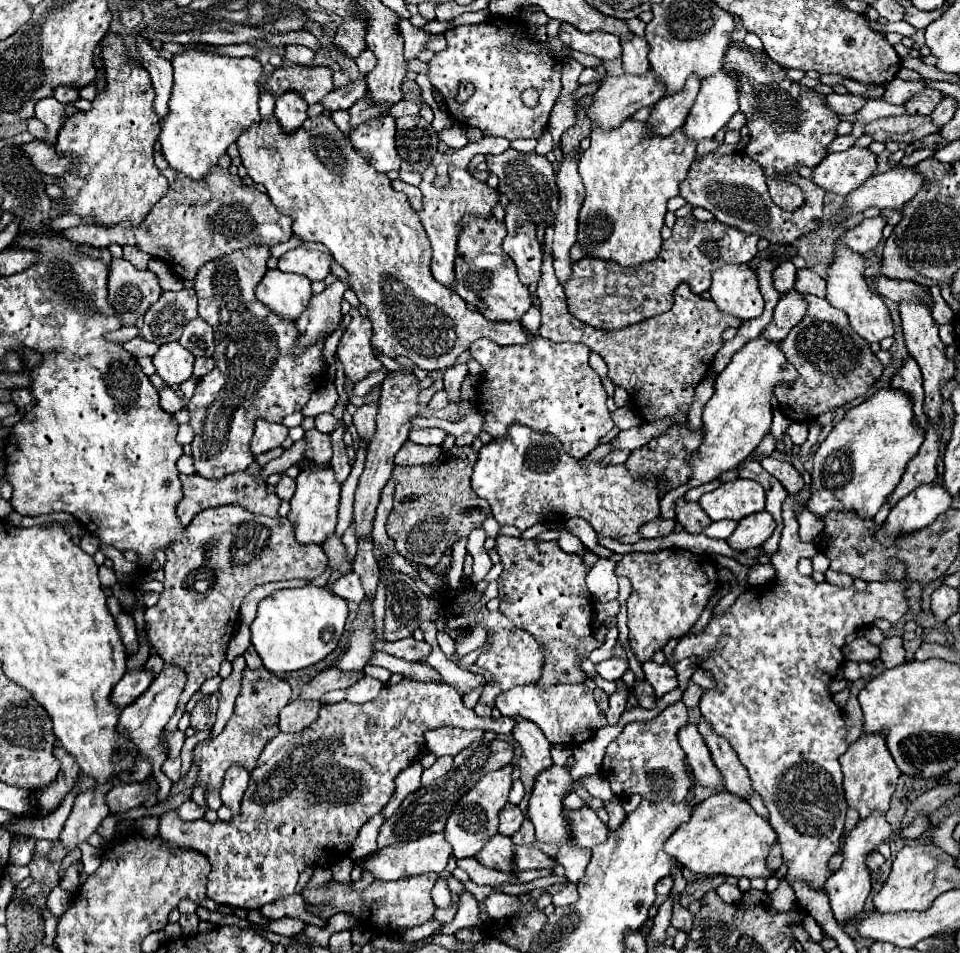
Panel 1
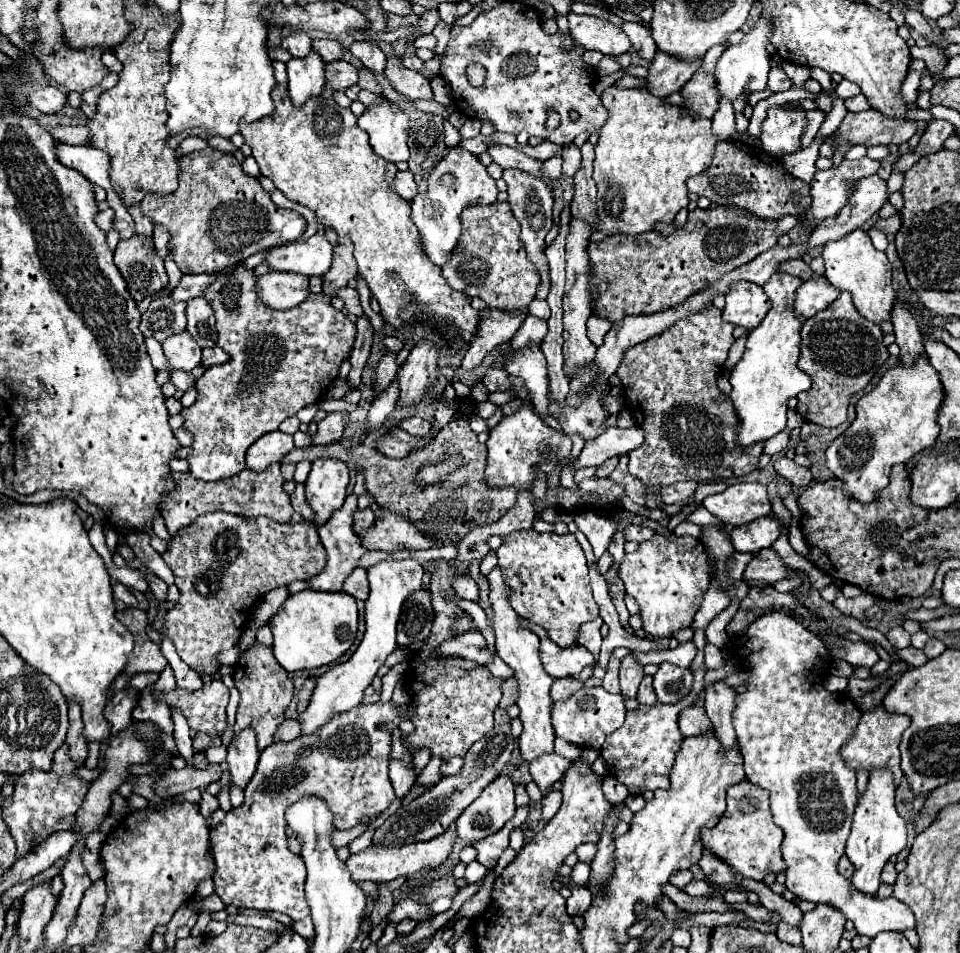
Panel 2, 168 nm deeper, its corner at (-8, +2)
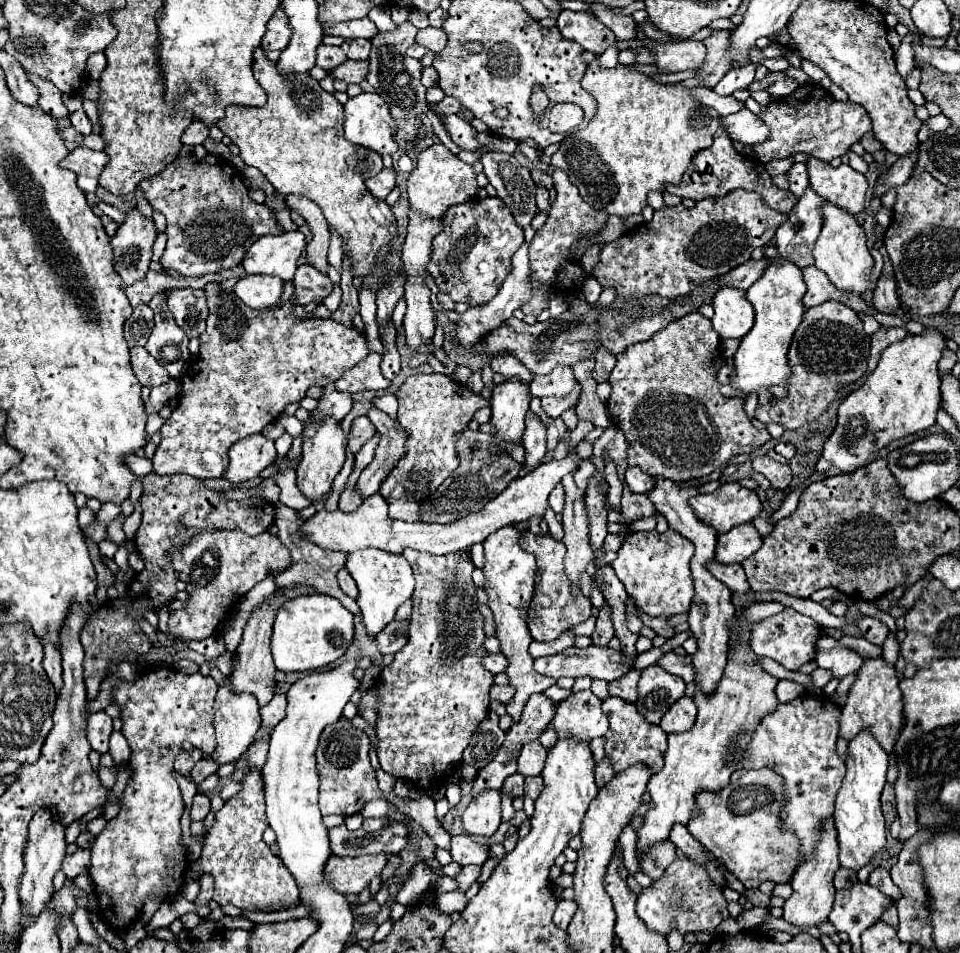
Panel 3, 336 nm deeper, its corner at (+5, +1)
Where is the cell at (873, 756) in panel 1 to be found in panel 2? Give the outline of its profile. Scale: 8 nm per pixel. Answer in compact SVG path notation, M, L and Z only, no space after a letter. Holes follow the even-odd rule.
M882 704L876 706L876 708L872 708L872 710L862 712L862 718L860 718L860 722L856 726L856 734L842 746L844 760L848 762L850 768L854 768L854 770L864 768L868 772L874 770L874 768L878 768L878 766L886 766L888 764L888 768L894 774L896 784L900 784L900 780L904 778L904 774L900 770L900 750L898 750L898 746L900 746L902 732L910 726L910 722L912 720L908 716L904 716L904 714L902 716L900 714L892 714L892 712L884 710Z

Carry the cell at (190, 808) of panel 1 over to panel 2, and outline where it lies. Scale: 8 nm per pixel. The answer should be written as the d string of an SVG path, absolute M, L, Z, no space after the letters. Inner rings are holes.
M202 792L202 800L200 800L200 814L204 818L210 818L212 812L218 810L218 798L208 794L208 792Z

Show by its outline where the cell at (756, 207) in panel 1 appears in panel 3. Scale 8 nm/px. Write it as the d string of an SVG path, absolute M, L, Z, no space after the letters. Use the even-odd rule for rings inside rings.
M721 129L713 135L713 145L699 151L699 155L695 155L695 163L689 167L687 175L683 175L681 183L675 187L667 187L669 193L679 195L683 199L689 197L693 201L701 201L707 197L723 197L735 189L747 189L747 191L757 193L767 207L771 207L773 211L781 211L781 213L789 213L797 203L797 197L791 191L783 191L773 185L771 175L767 173L765 165L759 163L759 159L755 159L755 155L737 153L733 149L729 135Z

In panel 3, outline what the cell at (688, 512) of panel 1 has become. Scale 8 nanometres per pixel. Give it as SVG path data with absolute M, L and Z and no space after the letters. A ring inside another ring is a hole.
M631 467L627 469L625 473L625 481L629 485L629 489L633 493L643 493L643 495L649 495L649 491L655 487L655 479L643 471L637 471L637 467Z

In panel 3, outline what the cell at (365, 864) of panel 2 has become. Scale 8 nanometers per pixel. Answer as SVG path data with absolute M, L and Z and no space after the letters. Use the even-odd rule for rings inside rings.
M331 855L327 861L327 879L335 885L335 891L347 893L361 893L373 877L379 877L383 867L387 865L391 855L361 855L361 857L339 857Z

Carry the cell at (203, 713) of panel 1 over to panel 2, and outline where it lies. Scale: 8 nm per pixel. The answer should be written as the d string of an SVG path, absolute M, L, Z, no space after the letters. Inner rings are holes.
M196 734L194 736L194 752L204 752L210 746L220 744L220 736L208 736L208 734Z

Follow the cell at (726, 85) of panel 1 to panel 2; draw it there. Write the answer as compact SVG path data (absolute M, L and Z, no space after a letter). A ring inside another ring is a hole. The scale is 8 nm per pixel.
M764 16L758 18L754 28L744 34L744 40L740 44L728 46L726 52L720 56L718 66L716 66L716 80L718 80L718 90L722 98L738 98L740 94L752 94L756 90L766 88L768 72L770 72L770 56L766 52L766 46L770 44L770 34L772 34L772 22Z

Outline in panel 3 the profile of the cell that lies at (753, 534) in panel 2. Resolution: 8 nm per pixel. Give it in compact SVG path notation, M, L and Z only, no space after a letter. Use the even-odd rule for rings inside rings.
M743 523L717 539L717 561L719 563L741 563L755 551L759 551L763 539L753 523Z

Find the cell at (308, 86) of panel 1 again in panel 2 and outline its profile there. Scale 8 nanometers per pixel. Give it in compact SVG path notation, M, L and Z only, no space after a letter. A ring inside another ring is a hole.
M338 60L326 64L326 82L332 86L332 90L346 90L352 84L358 84L358 68Z

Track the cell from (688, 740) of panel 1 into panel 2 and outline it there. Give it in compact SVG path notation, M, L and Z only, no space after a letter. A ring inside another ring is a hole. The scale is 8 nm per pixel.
M692 704L680 712L678 726L684 736L698 736L698 734L710 730L712 722L708 722L708 716L704 714L704 706Z

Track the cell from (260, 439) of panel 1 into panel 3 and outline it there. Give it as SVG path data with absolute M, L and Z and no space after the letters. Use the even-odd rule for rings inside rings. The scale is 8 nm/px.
M251 435L235 443L229 451L229 467L225 471L225 479L231 483L243 483L271 465L277 459L275 443L265 435Z

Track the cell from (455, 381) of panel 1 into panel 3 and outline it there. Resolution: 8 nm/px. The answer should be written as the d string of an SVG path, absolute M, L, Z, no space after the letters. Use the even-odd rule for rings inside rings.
M523 243L521 249L513 255L513 271L507 275L507 279L503 281L499 293L489 301L485 303L483 307L469 307L465 313L459 315L459 319L455 321L455 327L457 327L457 343L461 347L473 347L475 343L479 343L485 335L489 335L493 329L501 327L507 319L513 317L513 311L515 309L521 309L525 303L531 301L531 285L529 285L529 255L527 255L527 249L529 249L529 243Z

